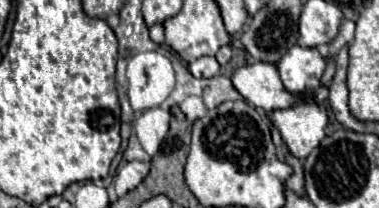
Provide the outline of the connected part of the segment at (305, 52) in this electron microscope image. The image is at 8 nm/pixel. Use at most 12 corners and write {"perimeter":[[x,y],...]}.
{"perimeter":[[293,46],[277,64],[291,94],[321,88],[325,58]]}

